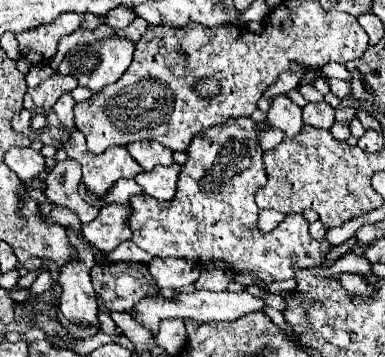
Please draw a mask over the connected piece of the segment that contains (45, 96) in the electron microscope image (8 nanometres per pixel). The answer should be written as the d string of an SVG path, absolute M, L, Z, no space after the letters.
M54 72L40 86L28 88L28 92L24 96L24 108L44 108L44 110L48 110L48 108L54 106L54 102L64 92L72 92L76 86L78 86L78 82L74 80L74 76L62 76L62 74Z

